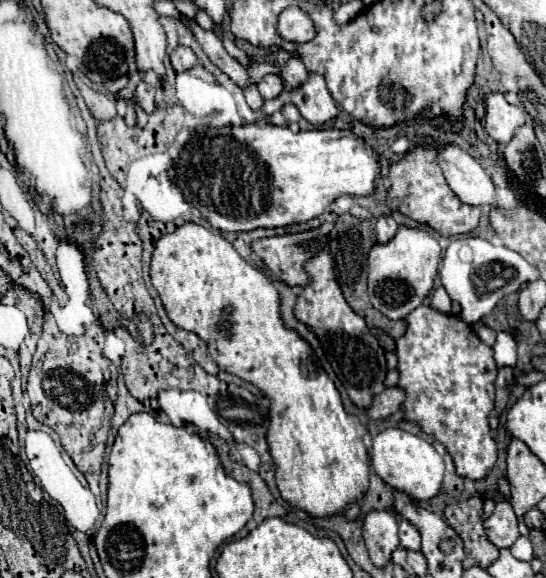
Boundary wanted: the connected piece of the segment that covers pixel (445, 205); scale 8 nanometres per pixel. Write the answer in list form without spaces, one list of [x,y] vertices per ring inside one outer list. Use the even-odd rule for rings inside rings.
[[[415,148],[411,154],[407,154],[403,160],[399,160],[389,168],[391,190],[389,190],[387,206],[389,210],[399,210],[417,222],[431,226],[443,236],[471,232],[479,224],[481,208],[465,204],[457,198],[457,194],[445,182],[441,174],[441,166],[435,164],[435,154],[437,154],[435,148],[429,150]]]

